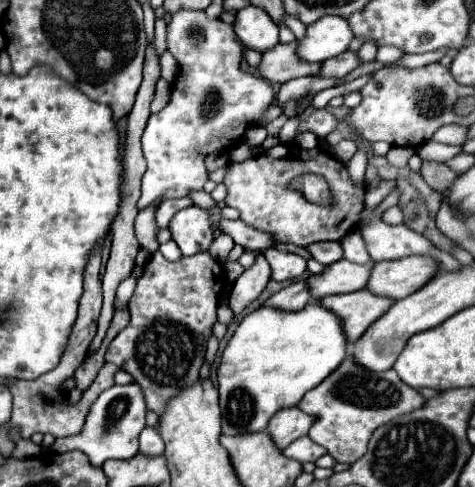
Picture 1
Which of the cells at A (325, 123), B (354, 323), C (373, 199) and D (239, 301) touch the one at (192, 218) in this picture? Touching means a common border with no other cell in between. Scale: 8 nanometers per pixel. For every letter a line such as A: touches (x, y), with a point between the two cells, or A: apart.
A: apart
B: apart
C: apart
D: apart

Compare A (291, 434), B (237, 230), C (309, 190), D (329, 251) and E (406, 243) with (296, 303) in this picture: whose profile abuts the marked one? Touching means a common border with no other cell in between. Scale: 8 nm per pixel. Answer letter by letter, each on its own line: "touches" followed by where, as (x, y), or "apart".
A: apart
B: apart
C: apart
D: apart
E: apart

